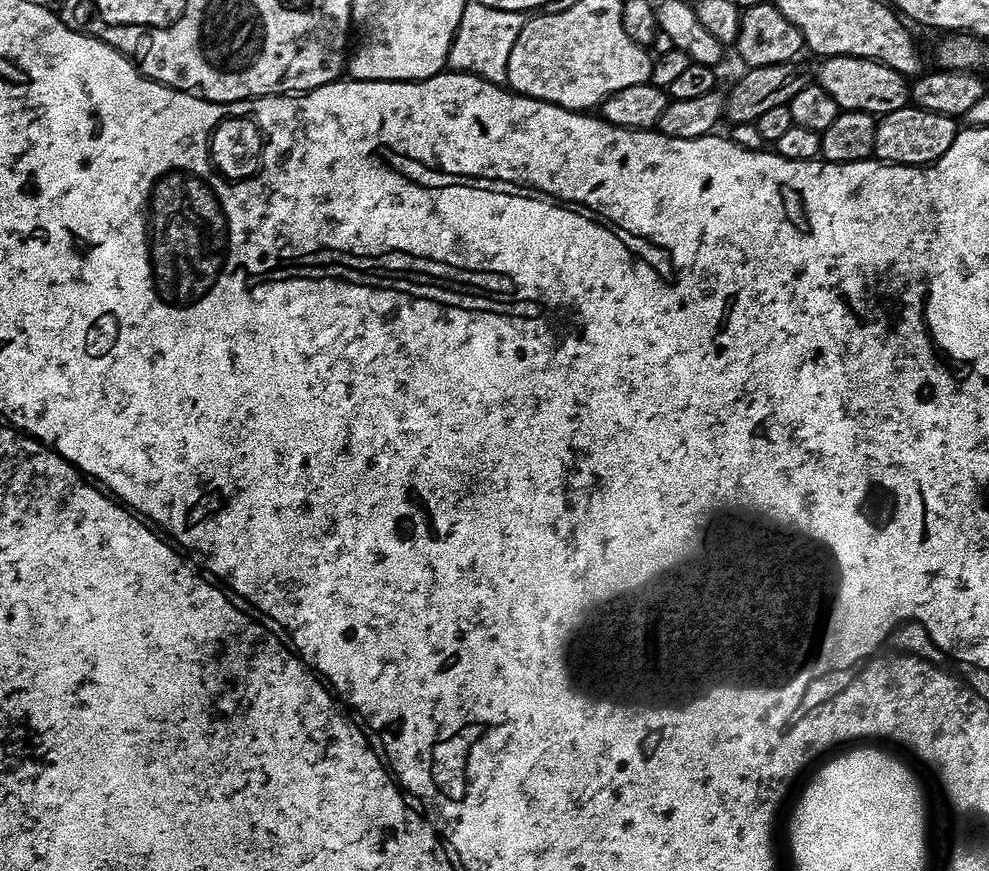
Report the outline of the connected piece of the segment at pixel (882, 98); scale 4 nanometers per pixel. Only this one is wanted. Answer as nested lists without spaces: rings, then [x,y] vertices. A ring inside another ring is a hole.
[[[829,56],[819,61],[818,82],[841,110],[862,110],[883,114],[902,110],[910,104],[910,84],[898,70],[886,66],[881,60],[867,60],[861,56]]]

